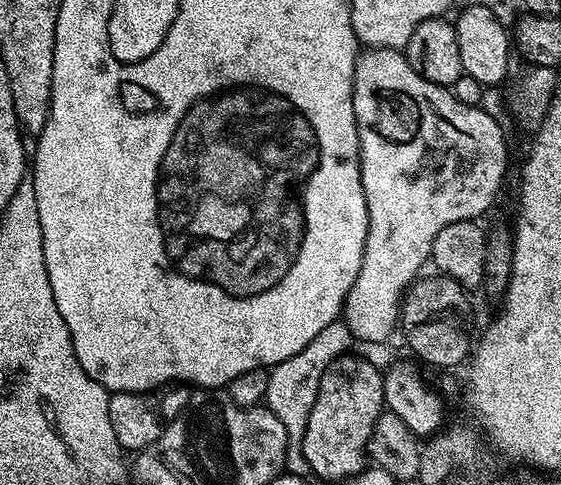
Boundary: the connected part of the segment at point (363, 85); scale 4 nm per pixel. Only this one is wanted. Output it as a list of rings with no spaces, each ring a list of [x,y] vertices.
[[[367,48],[360,53],[359,60],[355,63],[353,112],[359,129],[359,167],[361,168],[365,200],[367,201],[369,224],[367,225],[367,243],[361,262],[361,272],[357,274],[353,288],[349,288],[349,296],[345,300],[341,315],[342,321],[346,322],[347,327],[351,330],[352,339],[359,341],[360,338],[363,342],[383,342],[394,330],[397,330],[404,295],[412,283],[420,277],[419,269],[425,264],[428,265],[437,234],[449,224],[453,224],[454,221],[482,219],[482,214],[494,204],[495,197],[498,196],[499,189],[503,186],[503,177],[507,174],[507,142],[503,139],[503,130],[499,127],[498,120],[493,115],[486,114],[485,111],[483,106],[461,104],[461,100],[457,100],[457,96],[453,96],[448,87],[438,86],[425,80],[425,76],[421,76],[411,67],[406,53],[376,48]]]

